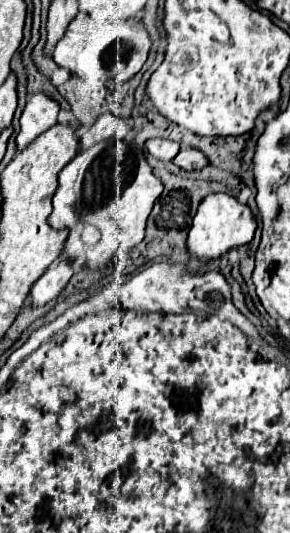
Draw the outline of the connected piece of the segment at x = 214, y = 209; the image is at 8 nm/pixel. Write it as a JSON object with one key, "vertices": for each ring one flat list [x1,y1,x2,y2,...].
{"vertices":[[209,194,199,204,199,210,193,218,193,224,191,224,191,230,187,236,187,250,191,256,199,258,201,262,211,262,237,246,249,244,255,228,257,228,257,224,255,224,255,218,253,218,249,206,239,204,229,194]]}

